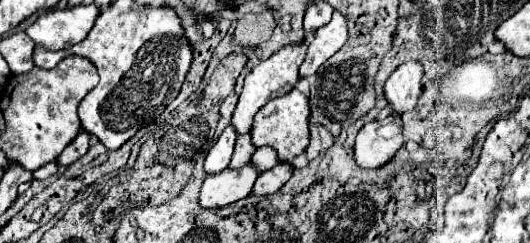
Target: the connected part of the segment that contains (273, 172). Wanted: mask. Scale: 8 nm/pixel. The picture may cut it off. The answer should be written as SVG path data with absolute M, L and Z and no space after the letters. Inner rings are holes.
M279 163L275 165L273 169L265 171L263 175L257 177L251 193L253 195L259 195L259 197L265 197L265 195L273 195L281 189L281 185L285 185L285 181L291 177L293 173L293 167L287 165L287 163Z

